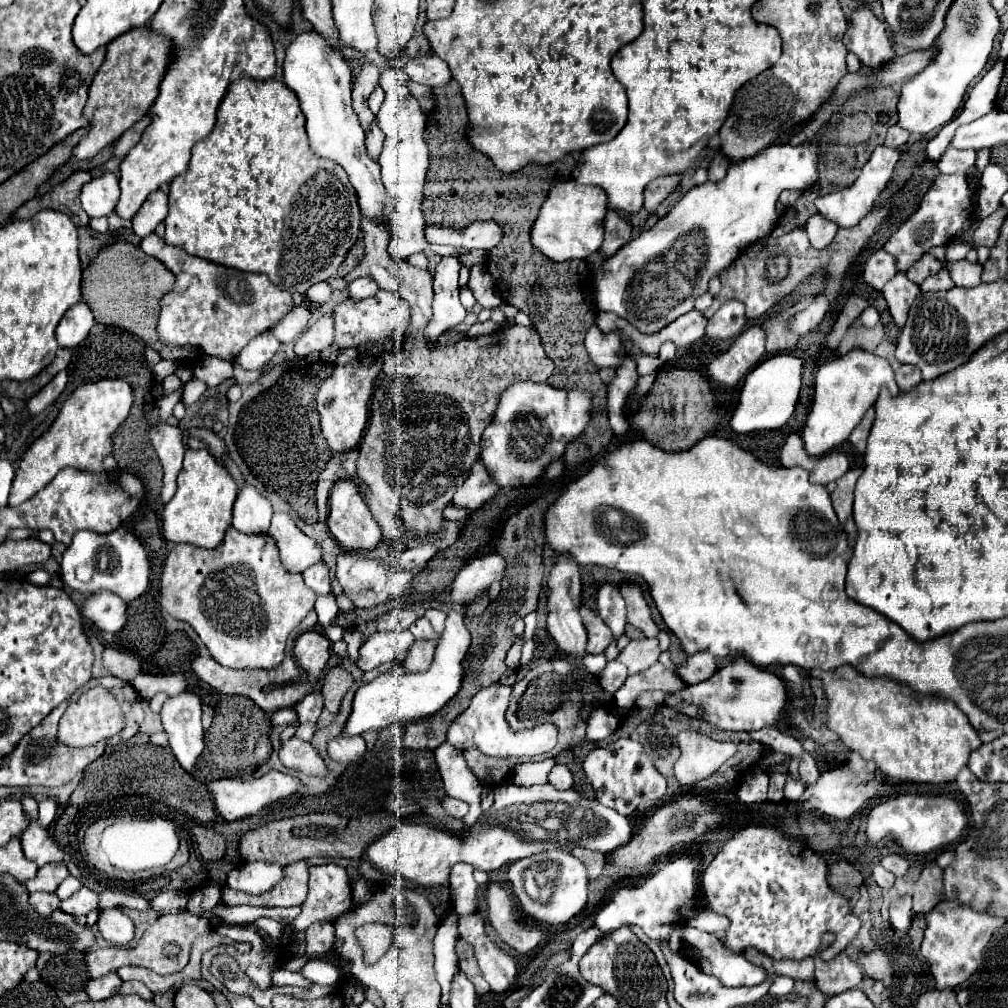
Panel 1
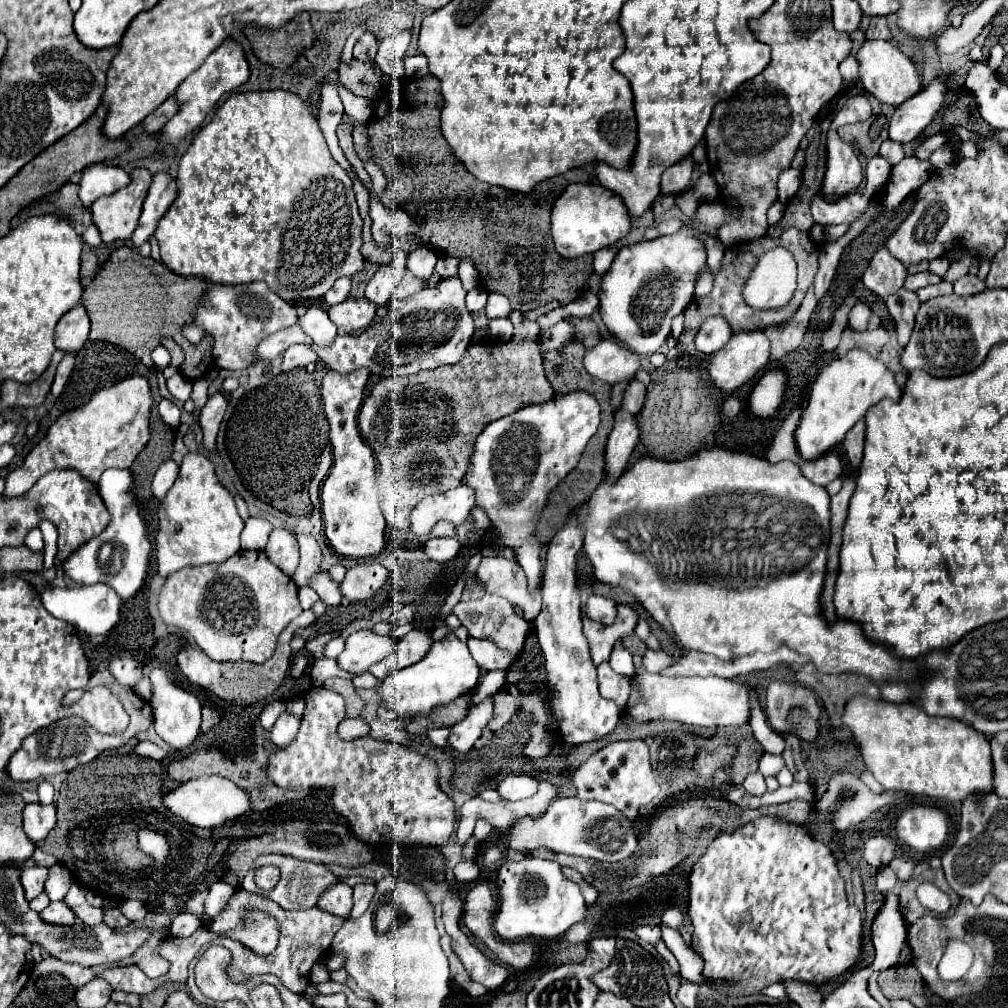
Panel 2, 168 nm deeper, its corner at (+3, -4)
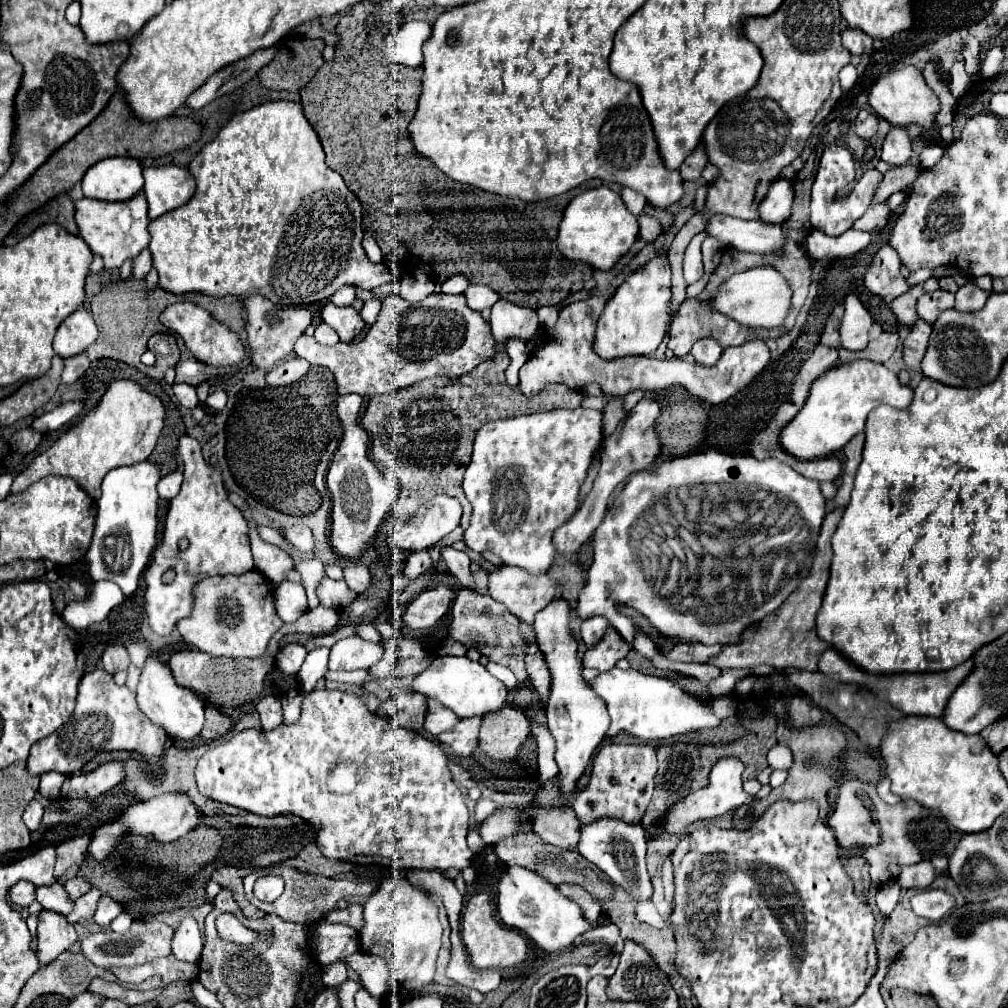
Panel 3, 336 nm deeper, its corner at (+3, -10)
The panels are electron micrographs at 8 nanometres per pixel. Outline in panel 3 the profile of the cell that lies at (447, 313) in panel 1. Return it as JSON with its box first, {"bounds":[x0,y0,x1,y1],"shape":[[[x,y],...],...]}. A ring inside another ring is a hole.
{"bounds":[295,293,497,397],"shape":[[[431,293],[417,305],[407,303],[399,295],[387,295],[377,323],[371,325],[361,343],[325,347],[313,337],[301,335],[295,343],[295,353],[311,365],[329,369],[339,395],[357,393],[373,397],[391,395],[433,377],[459,379],[479,363],[489,361],[497,351],[489,321],[485,321],[479,311],[469,309],[461,295]]]}

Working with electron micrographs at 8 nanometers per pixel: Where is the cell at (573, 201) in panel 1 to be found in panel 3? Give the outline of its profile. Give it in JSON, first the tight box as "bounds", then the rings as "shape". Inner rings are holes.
{"bounds":[557,185,637,271],"shape":[[[605,185],[581,193],[567,205],[563,221],[559,225],[557,247],[563,253],[563,257],[571,261],[583,261],[593,269],[609,271],[631,249],[631,245],[637,239],[637,233],[637,217],[625,207],[621,193]]]}

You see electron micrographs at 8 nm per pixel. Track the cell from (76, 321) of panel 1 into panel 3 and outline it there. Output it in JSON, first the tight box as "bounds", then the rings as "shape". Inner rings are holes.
{"bounds":[53,309,97,359],"shape":[[[77,309],[71,313],[57,329],[53,339],[53,349],[59,357],[67,359],[83,353],[97,339],[97,325],[87,309]]]}

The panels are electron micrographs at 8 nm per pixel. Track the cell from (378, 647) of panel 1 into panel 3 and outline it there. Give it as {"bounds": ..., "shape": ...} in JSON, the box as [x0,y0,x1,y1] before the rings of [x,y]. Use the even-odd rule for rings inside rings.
{"bounds":[329,637,383,671],"shape":[[[345,637],[331,647],[329,669],[331,671],[369,669],[381,657],[383,657],[383,647],[379,643],[369,643],[359,637]]]}

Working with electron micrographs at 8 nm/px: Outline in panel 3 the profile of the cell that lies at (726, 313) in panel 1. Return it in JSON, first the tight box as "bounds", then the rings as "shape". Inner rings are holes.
{"bounds":[691,339,721,367],"shape":[[[699,339],[693,349],[691,349],[691,355],[695,359],[695,363],[699,365],[705,365],[705,367],[713,367],[719,357],[721,357],[721,347],[717,345],[715,339]]]}

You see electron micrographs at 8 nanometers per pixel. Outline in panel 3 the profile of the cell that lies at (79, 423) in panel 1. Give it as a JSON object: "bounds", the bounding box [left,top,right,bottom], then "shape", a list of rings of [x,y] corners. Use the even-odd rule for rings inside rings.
{"bounds":[11,381,165,499],"shape":[[[117,381],[107,389],[105,397],[91,413],[63,433],[45,453],[37,455],[33,463],[15,477],[11,493],[21,493],[47,475],[63,475],[75,479],[89,497],[99,499],[101,481],[111,469],[145,461],[151,455],[163,423],[165,407],[155,395],[143,391],[135,381]]]}

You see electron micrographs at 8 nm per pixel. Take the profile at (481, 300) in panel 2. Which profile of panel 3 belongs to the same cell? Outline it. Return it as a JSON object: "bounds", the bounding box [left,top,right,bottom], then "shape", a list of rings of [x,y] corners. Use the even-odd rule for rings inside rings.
{"bounds":[465,283,499,311],"shape":[[[473,283],[465,289],[465,299],[467,305],[475,311],[485,311],[491,309],[497,301],[499,301],[499,293],[493,291],[489,285],[481,285],[481,283]]]}

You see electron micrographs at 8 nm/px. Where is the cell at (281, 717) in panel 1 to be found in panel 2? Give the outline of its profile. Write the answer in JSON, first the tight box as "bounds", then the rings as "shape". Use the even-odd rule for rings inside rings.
{"bounds":[259,701,286,729],"shape":[[[273,701],[273,703],[269,703],[269,705],[263,709],[259,721],[261,721],[261,725],[263,725],[265,729],[271,729],[271,727],[275,725],[277,717],[279,717],[281,713],[285,713],[285,711],[286,703],[283,703],[283,701]]]}

